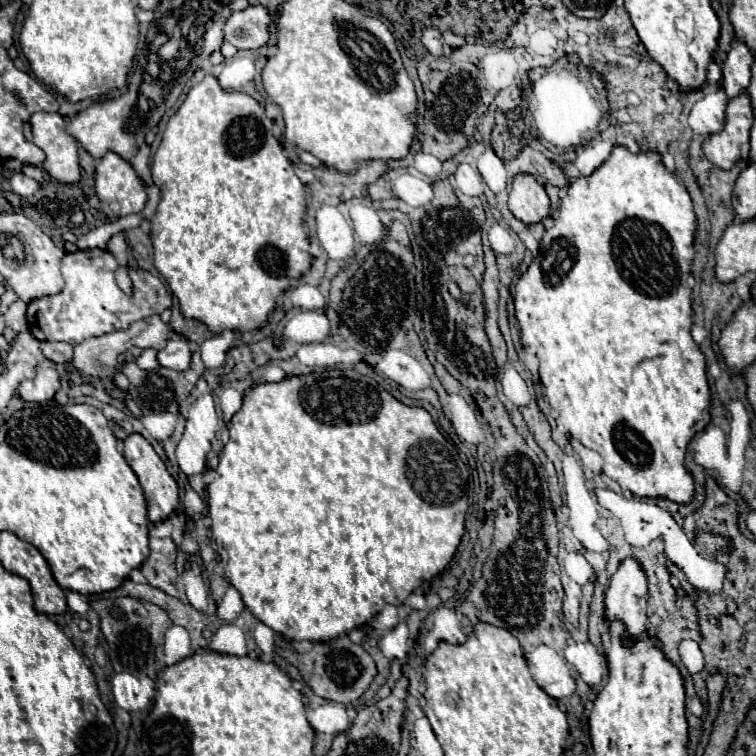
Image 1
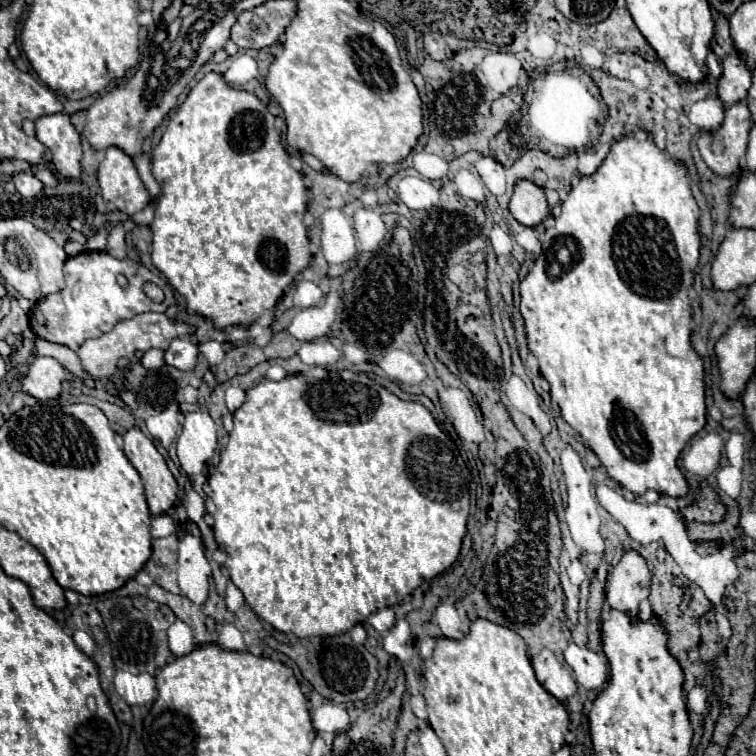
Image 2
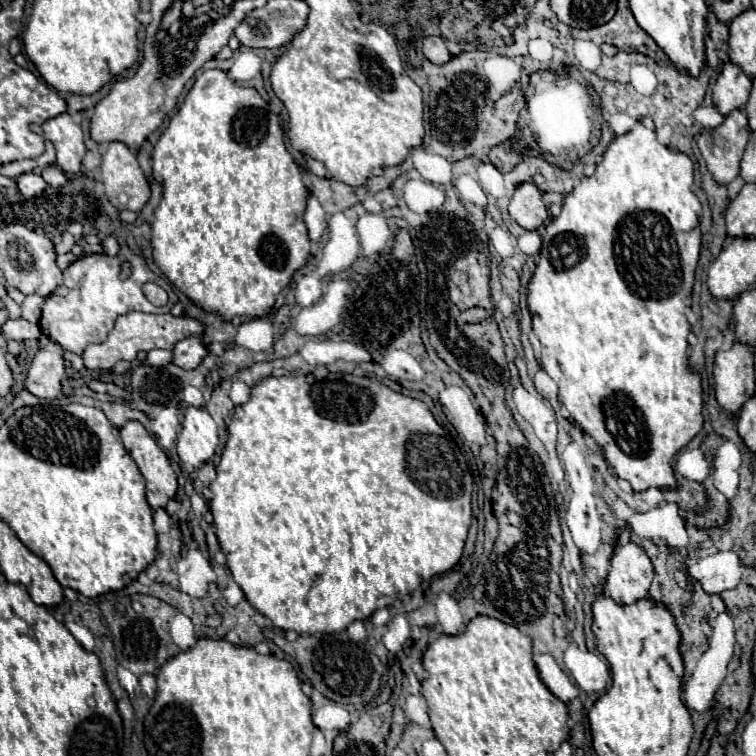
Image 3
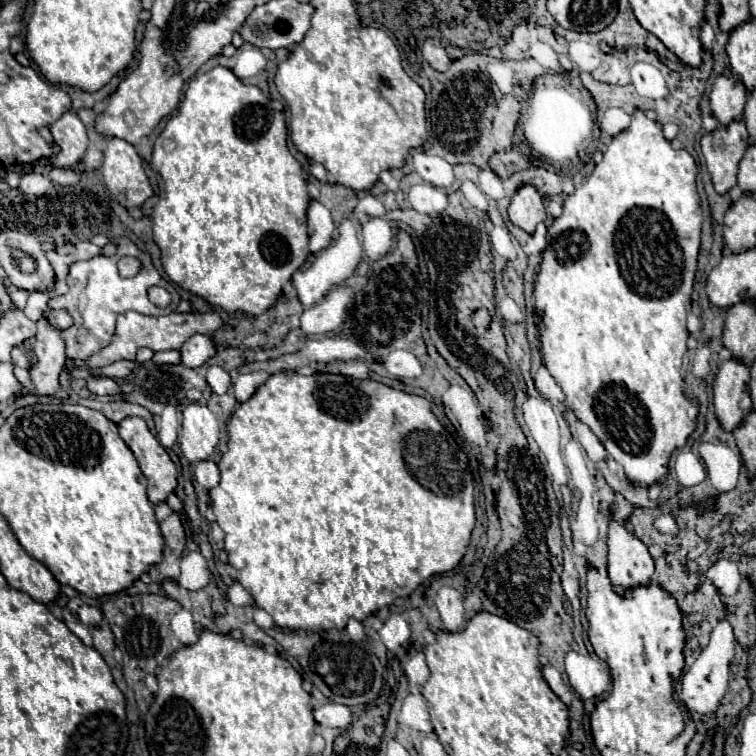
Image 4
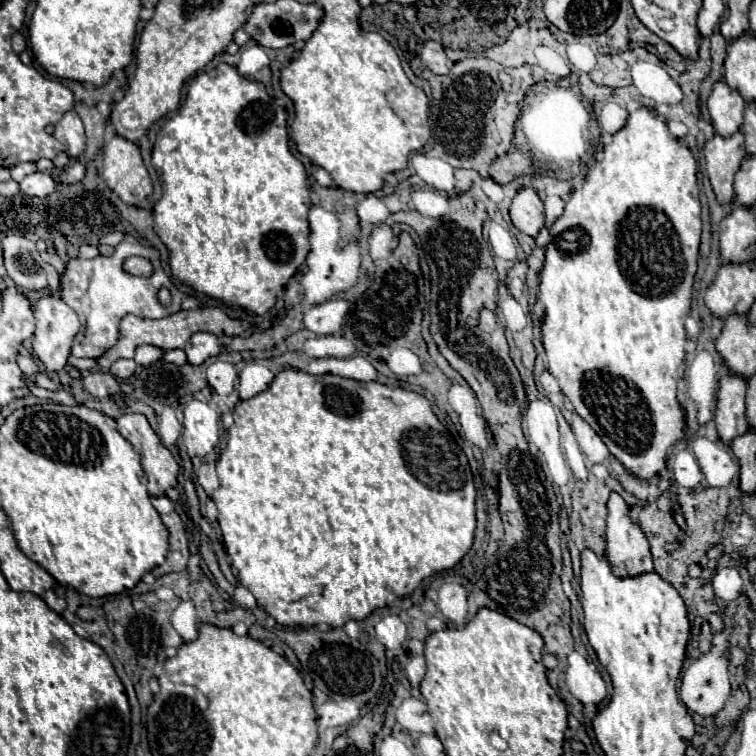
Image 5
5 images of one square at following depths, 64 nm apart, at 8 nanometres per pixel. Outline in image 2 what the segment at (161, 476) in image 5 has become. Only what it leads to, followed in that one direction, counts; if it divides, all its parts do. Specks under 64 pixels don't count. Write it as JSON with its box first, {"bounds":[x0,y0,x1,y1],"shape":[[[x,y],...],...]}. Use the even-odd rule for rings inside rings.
{"bounds":[124,428,178,516],"shape":[[[132,428],[124,434],[124,454],[138,470],[144,482],[150,514],[152,516],[166,514],[176,502],[178,484],[172,472],[168,470],[166,460],[156,450],[154,442],[148,436],[144,436],[140,428]]]}

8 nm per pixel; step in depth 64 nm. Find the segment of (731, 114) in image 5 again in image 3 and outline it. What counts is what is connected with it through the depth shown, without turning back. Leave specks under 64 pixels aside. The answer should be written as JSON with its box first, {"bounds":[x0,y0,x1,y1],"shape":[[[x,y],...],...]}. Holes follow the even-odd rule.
{"bounds":[714,62,752,114],"shape":[[[726,62],[714,86],[714,104],[720,114],[728,114],[736,108],[744,108],[748,94],[752,90],[752,80],[736,66],[734,62]]]}

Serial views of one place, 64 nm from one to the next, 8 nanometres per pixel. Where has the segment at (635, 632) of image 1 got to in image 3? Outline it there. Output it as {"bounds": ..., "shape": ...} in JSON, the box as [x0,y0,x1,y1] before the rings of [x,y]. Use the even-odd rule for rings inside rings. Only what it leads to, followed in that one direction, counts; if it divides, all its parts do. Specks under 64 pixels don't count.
{"bounds":[604,542,654,606],"shape":[[[628,542],[614,548],[604,594],[608,594],[614,602],[620,602],[622,606],[630,606],[632,602],[648,596],[652,578],[654,570],[650,558],[640,546]]]}

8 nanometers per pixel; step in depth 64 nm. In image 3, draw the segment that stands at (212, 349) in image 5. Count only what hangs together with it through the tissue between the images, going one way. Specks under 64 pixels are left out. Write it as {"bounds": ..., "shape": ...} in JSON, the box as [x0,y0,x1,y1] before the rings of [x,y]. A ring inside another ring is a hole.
{"bounds":[172,336,208,370],"shape":[[[190,336],[180,340],[174,350],[172,350],[172,364],[184,368],[184,370],[194,370],[200,360],[208,354],[206,346],[202,344],[202,340],[198,336]]]}

